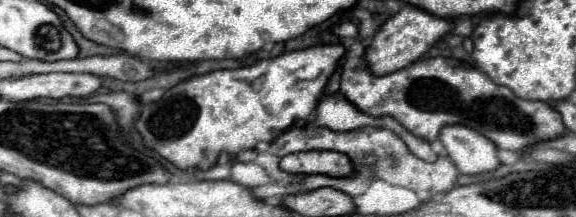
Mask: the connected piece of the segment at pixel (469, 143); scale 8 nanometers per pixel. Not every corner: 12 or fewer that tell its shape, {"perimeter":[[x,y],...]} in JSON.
{"perimeter":[[445,126],[439,134],[465,176],[501,166],[495,144],[473,128]]}

